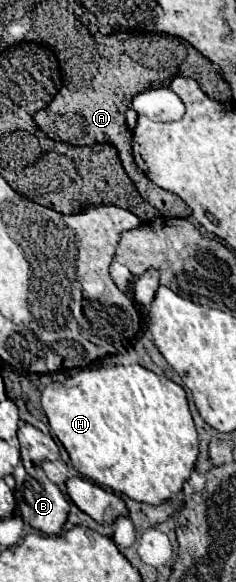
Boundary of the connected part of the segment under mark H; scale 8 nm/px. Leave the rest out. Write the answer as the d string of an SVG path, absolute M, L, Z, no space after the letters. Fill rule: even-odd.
M142 365L114 367L114 369L82 369L68 377L64 383L52 383L42 393L42 409L48 417L52 433L66 447L72 467L86 479L106 485L106 488L128 495L134 501L160 505L172 493L182 491L190 473L194 471L200 447L196 427L188 409L184 389L160 377Z

